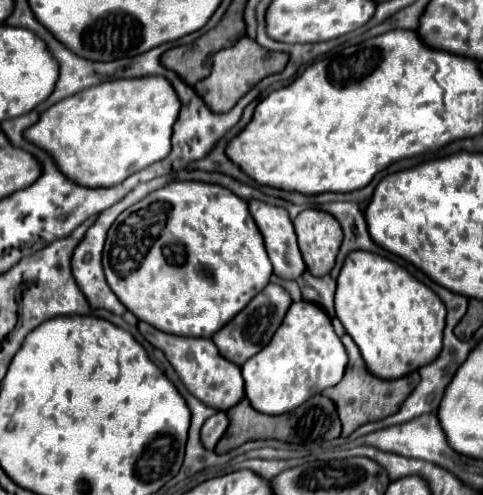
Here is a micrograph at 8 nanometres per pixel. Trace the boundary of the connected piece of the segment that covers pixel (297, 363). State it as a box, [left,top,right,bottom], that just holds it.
[243,300,347,414]

